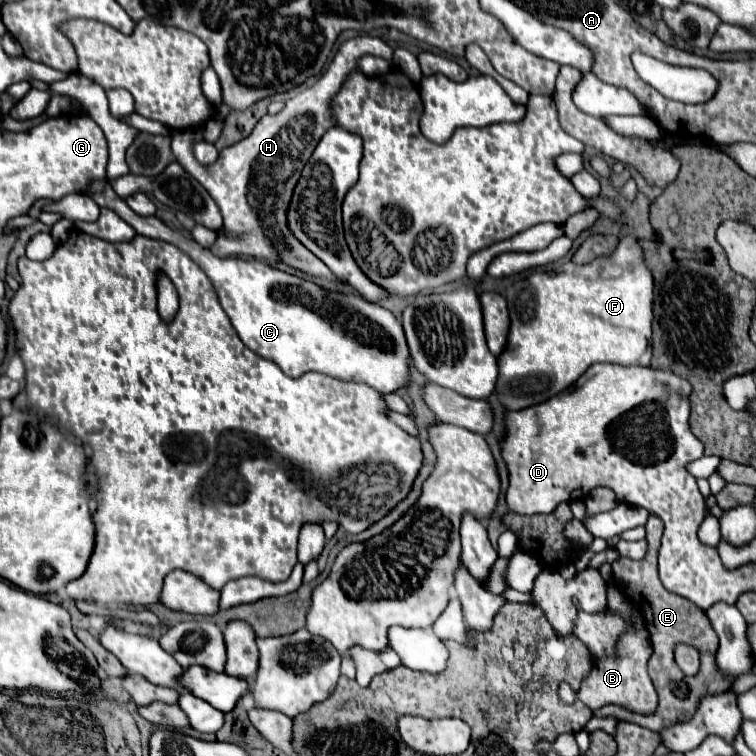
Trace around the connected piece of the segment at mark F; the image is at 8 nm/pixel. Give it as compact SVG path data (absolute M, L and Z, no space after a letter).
M626 235L618 241L614 253L606 259L598 257L588 265L564 263L554 271L532 273L514 281L506 289L506 301L510 311L510 335L506 351L500 355L500 379L496 395L510 411L526 409L548 401L560 391L568 389L578 377L594 363L618 363L618 365L648 365L652 357L652 303L654 281L650 269L644 265L644 253L638 239Z

